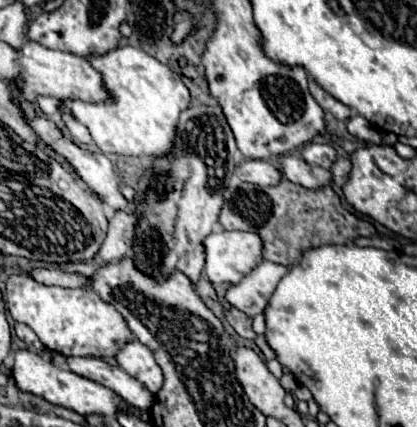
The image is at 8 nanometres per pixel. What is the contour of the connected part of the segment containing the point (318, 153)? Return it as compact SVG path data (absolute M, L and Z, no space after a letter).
M309 142L301 148L301 158L307 164L313 166L321 166L321 168L331 168L331 164L337 158L337 152L333 150L333 146L329 144L317 144L317 142Z

